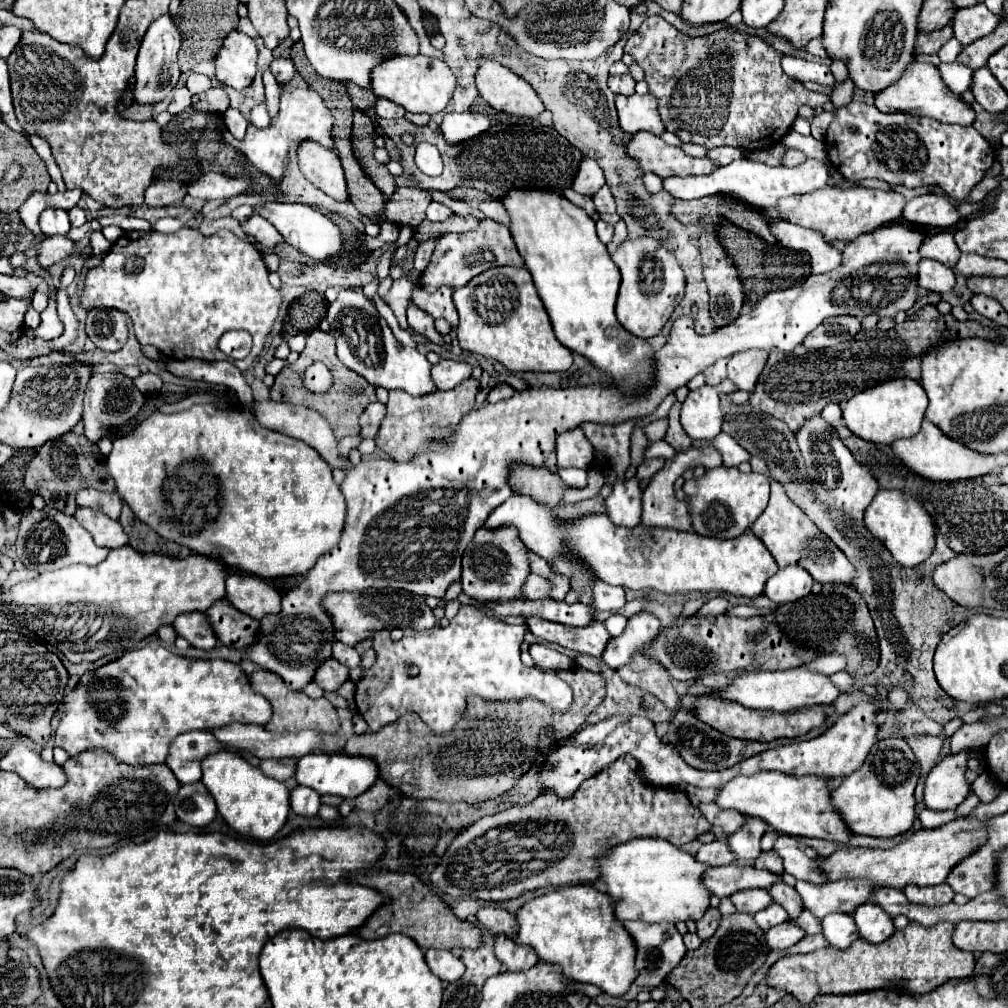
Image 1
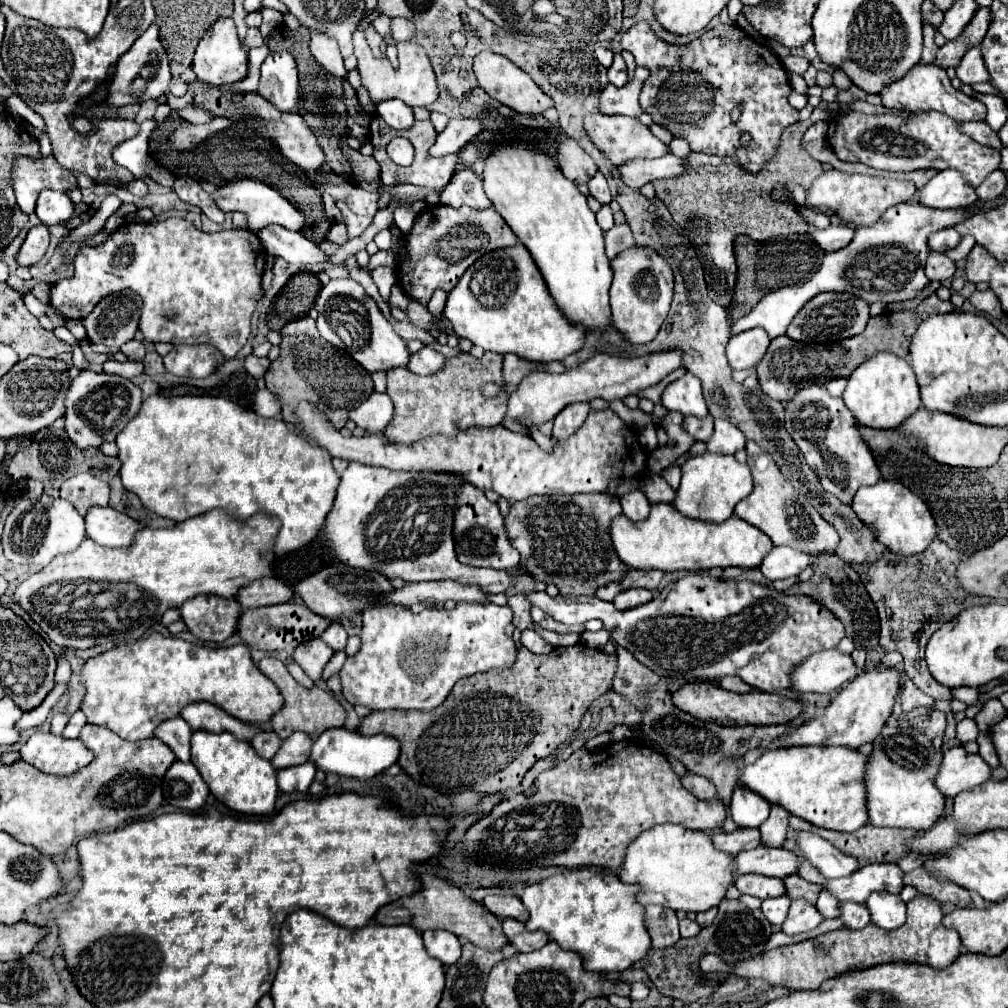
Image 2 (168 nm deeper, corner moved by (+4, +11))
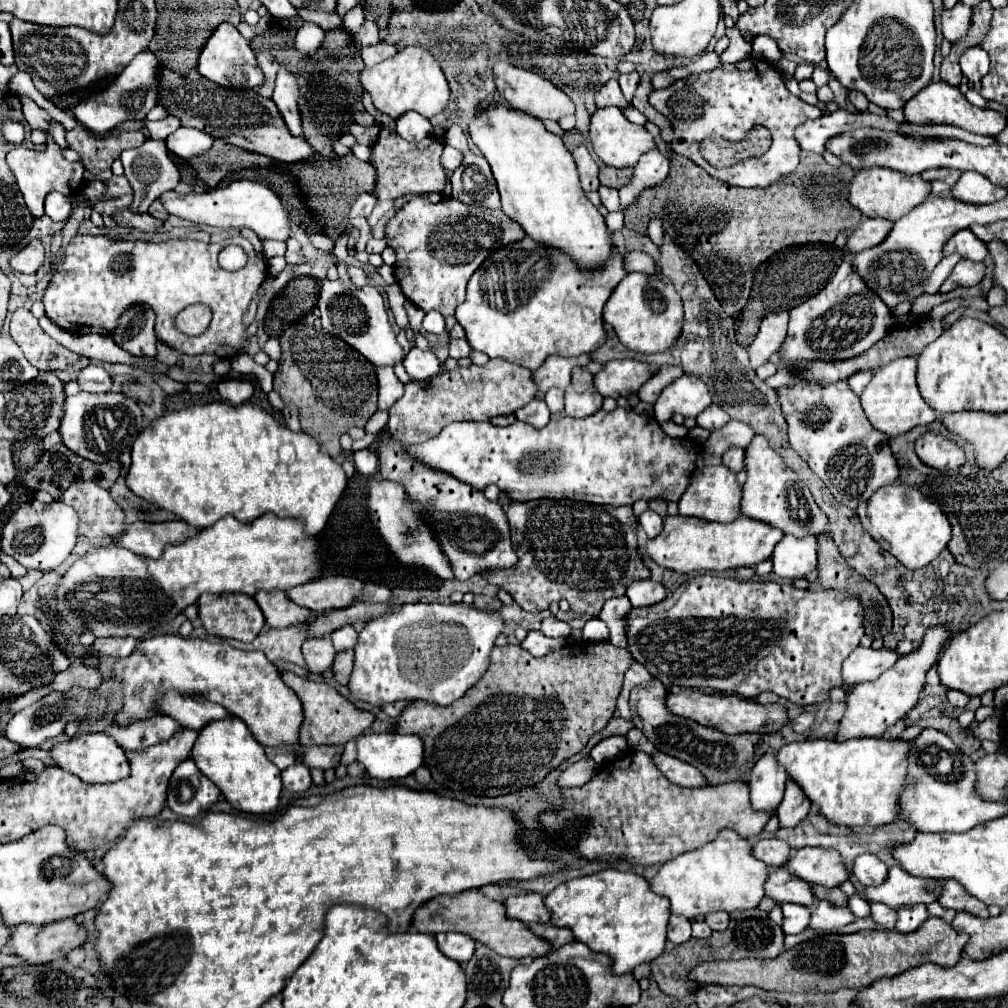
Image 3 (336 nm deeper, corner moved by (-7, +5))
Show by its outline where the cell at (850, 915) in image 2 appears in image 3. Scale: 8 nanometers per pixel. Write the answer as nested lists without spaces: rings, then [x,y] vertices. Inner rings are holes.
[[[871,904],[871,918],[879,928],[893,930],[895,928],[895,910],[883,904]]]

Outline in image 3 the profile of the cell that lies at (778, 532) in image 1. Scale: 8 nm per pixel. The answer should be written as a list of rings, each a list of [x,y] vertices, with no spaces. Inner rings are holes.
[[[755,436],[751,444],[745,450],[745,466],[747,466],[747,482],[743,488],[743,500],[741,500],[741,512],[753,520],[765,522],[773,528],[779,528],[783,534],[791,534],[795,538],[805,538],[805,536],[823,536],[831,534],[829,520],[825,512],[815,504],[811,498],[811,504],[801,504],[797,500],[791,502],[791,498],[803,498],[805,484],[785,466],[781,456],[771,450],[767,444],[767,438]]]

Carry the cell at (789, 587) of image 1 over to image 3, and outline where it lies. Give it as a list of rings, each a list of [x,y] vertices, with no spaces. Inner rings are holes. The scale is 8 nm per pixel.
[[[783,536],[771,560],[773,572],[779,578],[805,578],[817,568],[817,538]]]

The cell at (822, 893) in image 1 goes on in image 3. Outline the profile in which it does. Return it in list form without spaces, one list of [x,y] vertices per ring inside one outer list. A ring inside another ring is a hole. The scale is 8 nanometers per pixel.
[[[891,866],[883,884],[869,886],[863,890],[869,902],[881,902],[891,908],[917,902],[935,902],[941,890],[939,880],[927,880],[905,872],[901,866]]]

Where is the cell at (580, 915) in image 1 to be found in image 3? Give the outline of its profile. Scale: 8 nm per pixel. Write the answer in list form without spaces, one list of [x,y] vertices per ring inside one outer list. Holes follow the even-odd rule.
[[[613,868],[591,876],[573,878],[559,884],[545,896],[545,906],[551,910],[551,924],[571,928],[577,942],[587,944],[593,952],[607,954],[613,964],[613,974],[629,974],[639,964],[655,960],[665,948],[669,902],[649,890],[647,880],[633,872]]]

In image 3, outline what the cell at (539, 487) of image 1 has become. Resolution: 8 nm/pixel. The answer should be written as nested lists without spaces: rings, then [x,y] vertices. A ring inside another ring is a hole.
[[[615,408],[613,412],[599,410],[581,420],[561,418],[551,420],[545,428],[537,430],[531,424],[515,422],[511,426],[493,426],[491,422],[453,422],[445,426],[435,438],[429,438],[421,444],[405,446],[405,452],[413,456],[419,464],[425,464],[433,470],[447,472],[461,482],[485,490],[489,484],[499,486],[513,502],[529,502],[539,498],[553,500],[579,500],[591,504],[611,504],[623,506],[633,504],[639,498],[653,500],[673,500],[677,502],[685,492],[689,478],[695,470],[695,458],[699,454],[699,446],[689,442],[689,458],[687,458],[687,440],[669,438],[661,426],[647,416],[639,416],[633,410]]]

